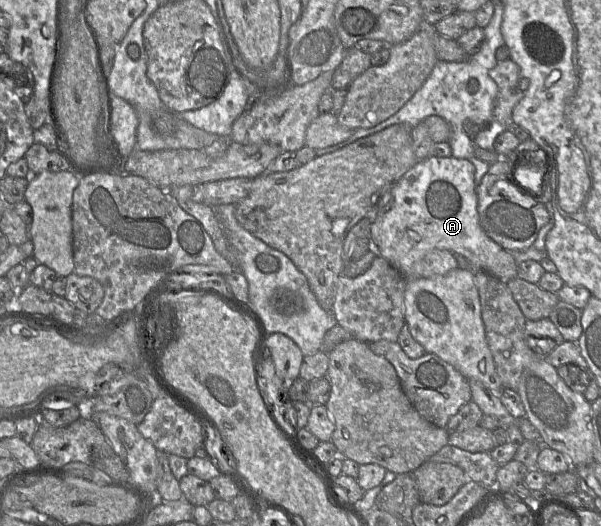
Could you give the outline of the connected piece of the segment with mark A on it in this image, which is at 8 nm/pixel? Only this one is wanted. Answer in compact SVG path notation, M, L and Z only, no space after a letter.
M435 157L419 160L410 170L408 170L379 200L377 205L377 215L371 224L371 238L379 248L380 255L384 257L391 265L393 265L405 278L405 280L414 280L422 277L422 259L433 249L445 249L456 256L463 257L468 262L471 269L479 269L485 271L500 281L508 283L515 279L518 275L518 264L511 252L502 248L499 244L491 240L482 229L478 214L478 197L476 194L475 184L475 166L467 159L459 159L451 157Z

